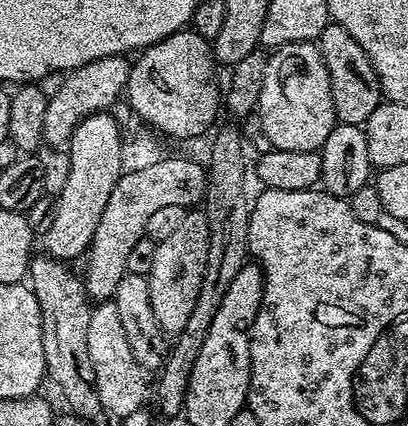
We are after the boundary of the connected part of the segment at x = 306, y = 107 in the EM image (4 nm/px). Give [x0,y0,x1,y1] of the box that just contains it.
[255,43,339,152]

